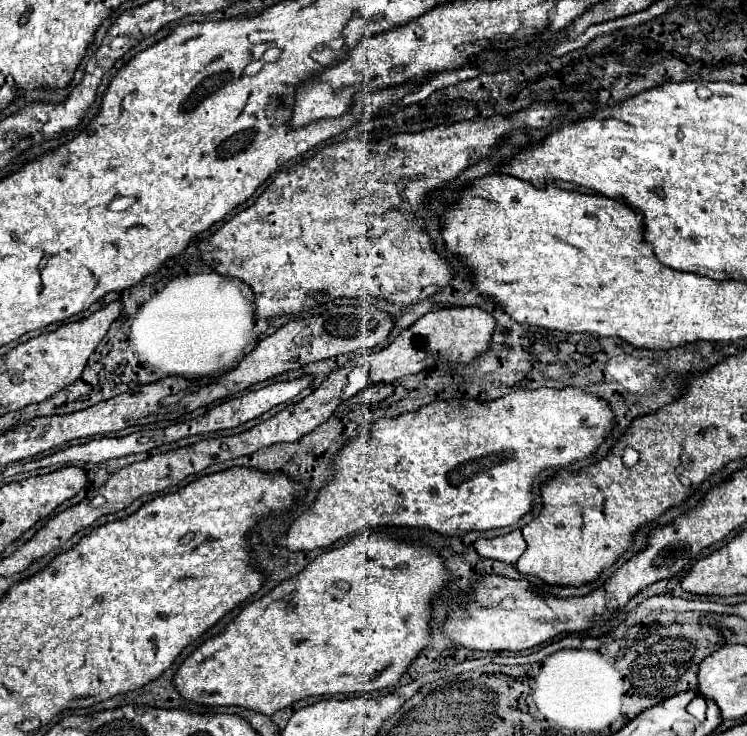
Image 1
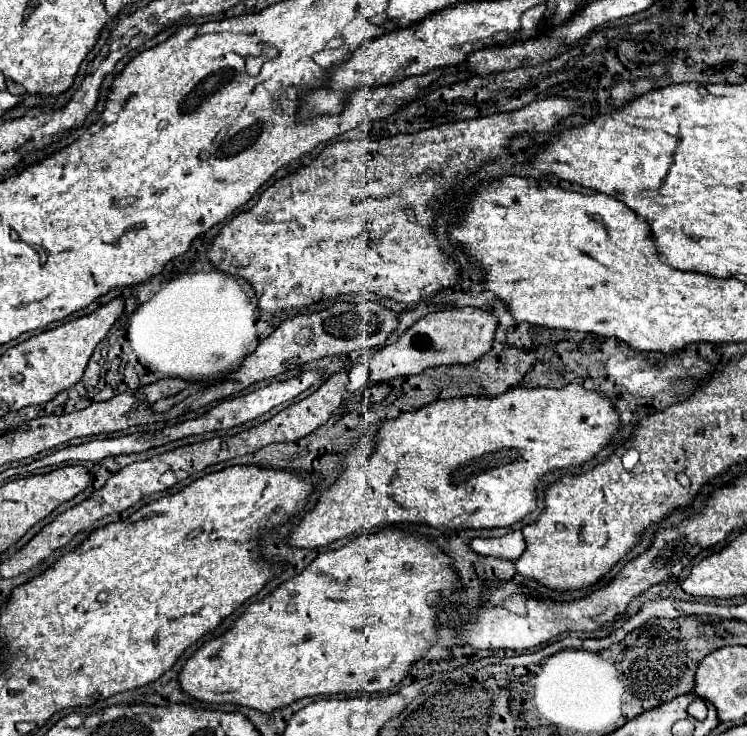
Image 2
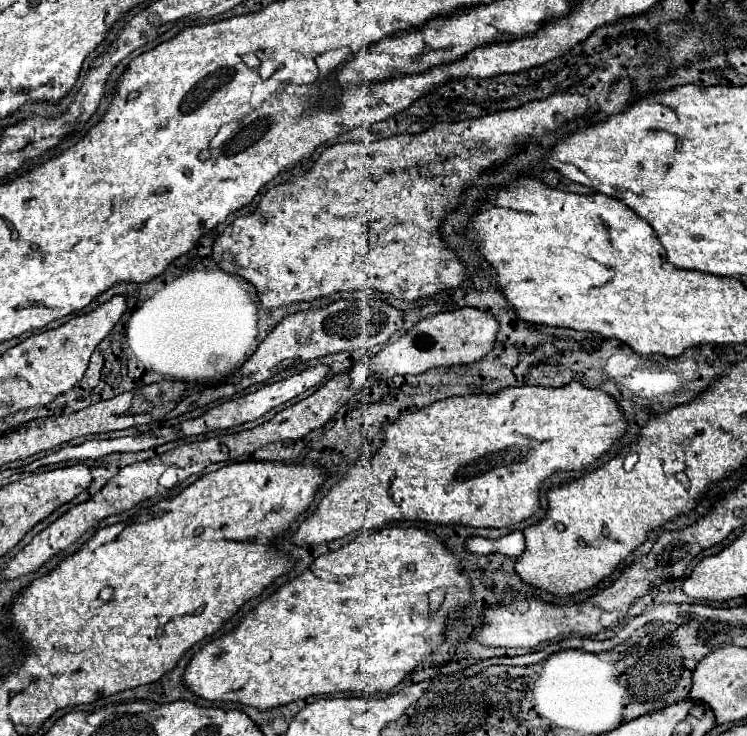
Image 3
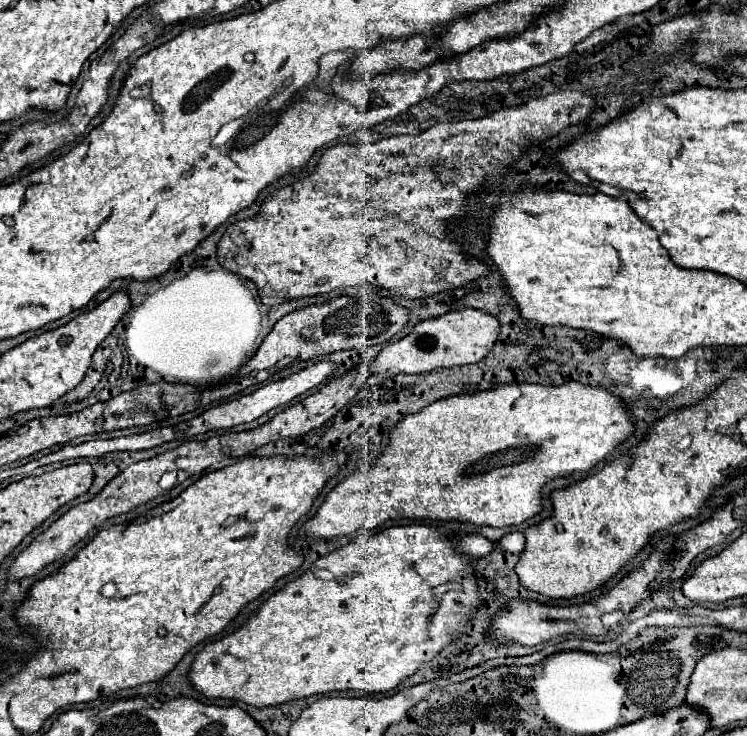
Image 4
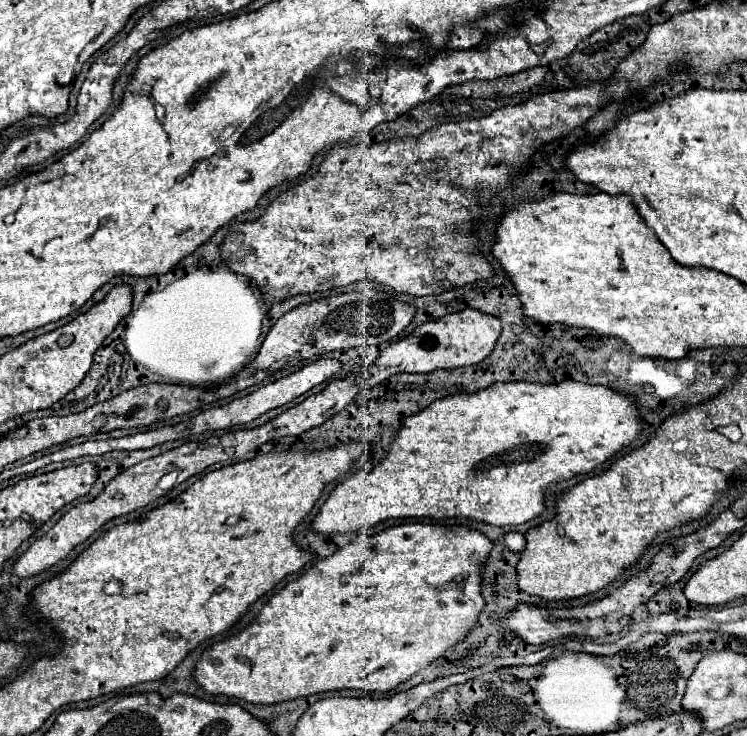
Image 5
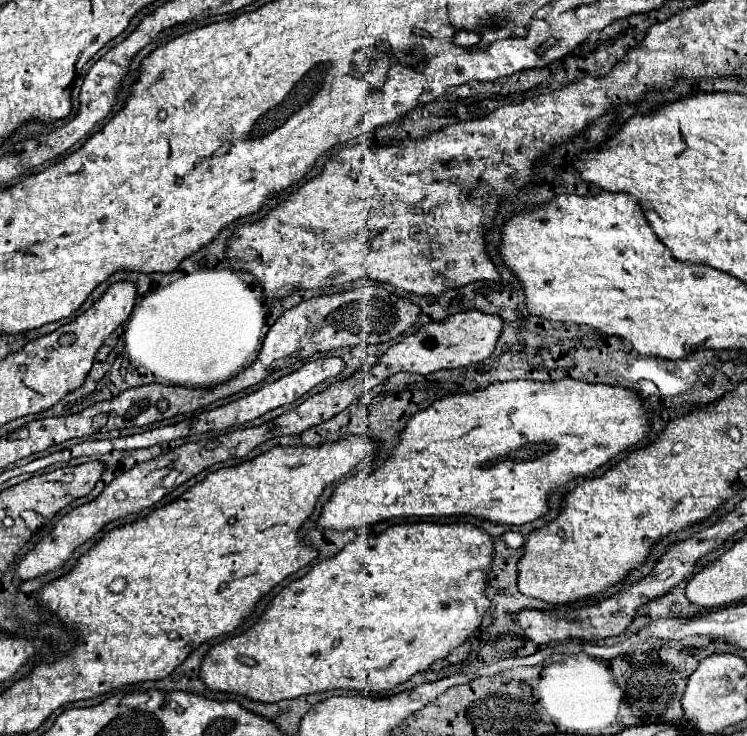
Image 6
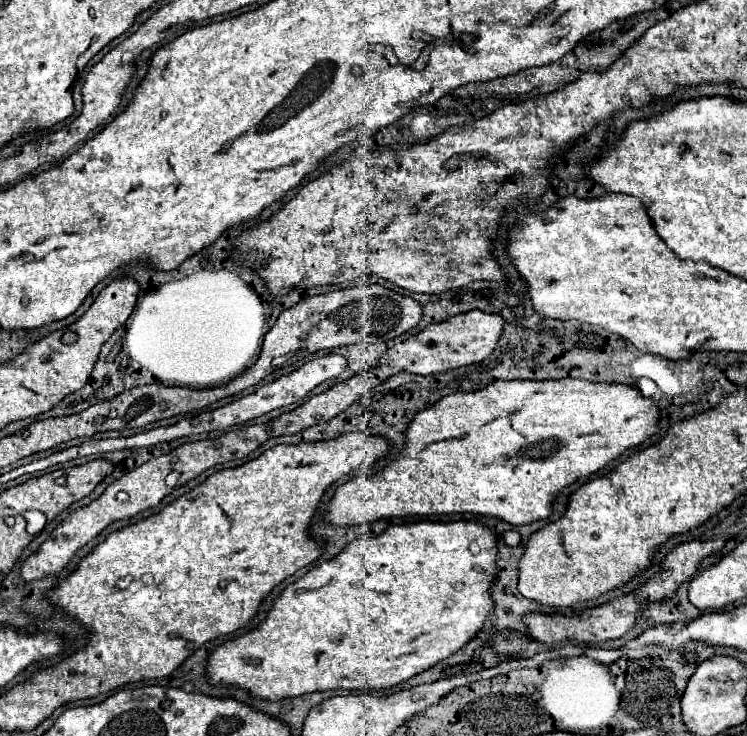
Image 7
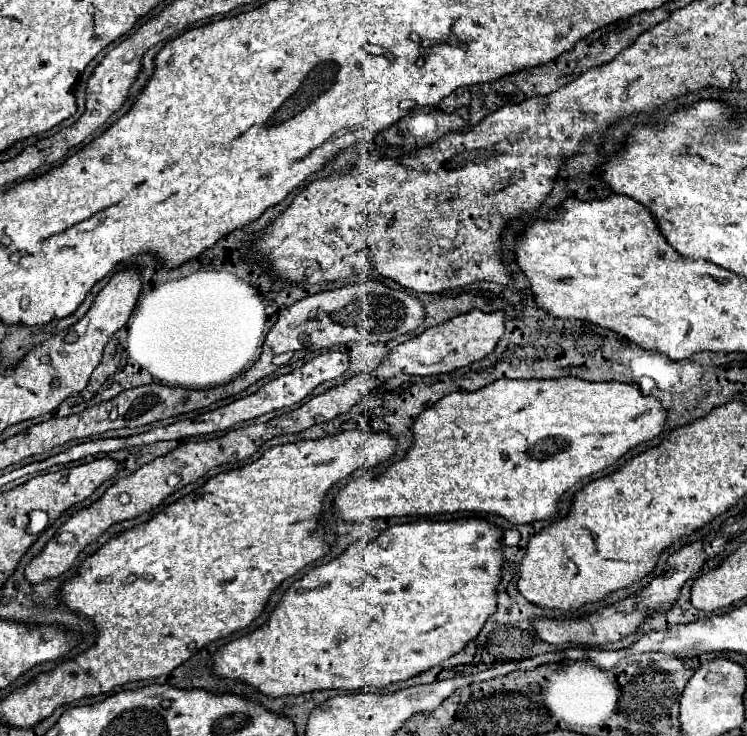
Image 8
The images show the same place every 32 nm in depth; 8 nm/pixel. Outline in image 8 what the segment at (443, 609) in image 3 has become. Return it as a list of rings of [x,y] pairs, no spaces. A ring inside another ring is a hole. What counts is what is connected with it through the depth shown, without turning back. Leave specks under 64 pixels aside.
[[[460,518],[450,522],[434,522],[434,520],[418,520],[410,524],[390,526],[386,532],[382,532],[374,540],[358,540],[350,544],[340,556],[334,560],[320,564],[312,568],[306,576],[296,580],[282,596],[278,606],[272,610],[266,624],[256,628],[254,632],[248,632],[232,642],[226,642],[220,646],[212,656],[212,672],[218,678],[236,680],[252,686],[260,694],[280,698],[280,696],[298,696],[312,690],[330,690],[330,688],[342,688],[342,690],[358,690],[358,688],[386,688],[396,682],[406,682],[408,678],[442,664],[446,658],[460,652],[468,642],[472,642],[478,632],[482,630],[486,618],[494,614],[496,610],[496,586],[500,584],[500,572],[502,572],[502,530],[494,524],[482,520],[482,518]]]

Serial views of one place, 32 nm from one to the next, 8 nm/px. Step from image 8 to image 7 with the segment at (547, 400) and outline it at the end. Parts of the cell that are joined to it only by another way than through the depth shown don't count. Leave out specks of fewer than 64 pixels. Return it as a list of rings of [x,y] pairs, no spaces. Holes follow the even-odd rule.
[[[562,378],[562,380],[546,380],[546,382],[532,382],[532,380],[496,380],[488,384],[482,390],[476,392],[456,392],[450,396],[444,396],[430,408],[418,412],[406,430],[404,446],[400,448],[398,456],[390,460],[378,474],[374,476],[354,476],[348,482],[340,484],[332,496],[332,500],[326,506],[324,522],[334,526],[364,526],[372,524],[376,520],[384,518],[404,518],[404,516],[440,516],[440,514],[476,514],[476,516],[488,516],[496,520],[504,520],[512,526],[530,524],[534,520],[548,518],[552,512],[552,500],[560,494],[562,488],[570,486],[578,478],[588,478],[590,474],[604,468],[608,462],[618,458],[628,448],[644,442],[652,434],[658,432],[658,420],[660,410],[652,398],[644,398],[636,388],[624,386],[624,384],[594,384],[586,380],[576,378]]]

